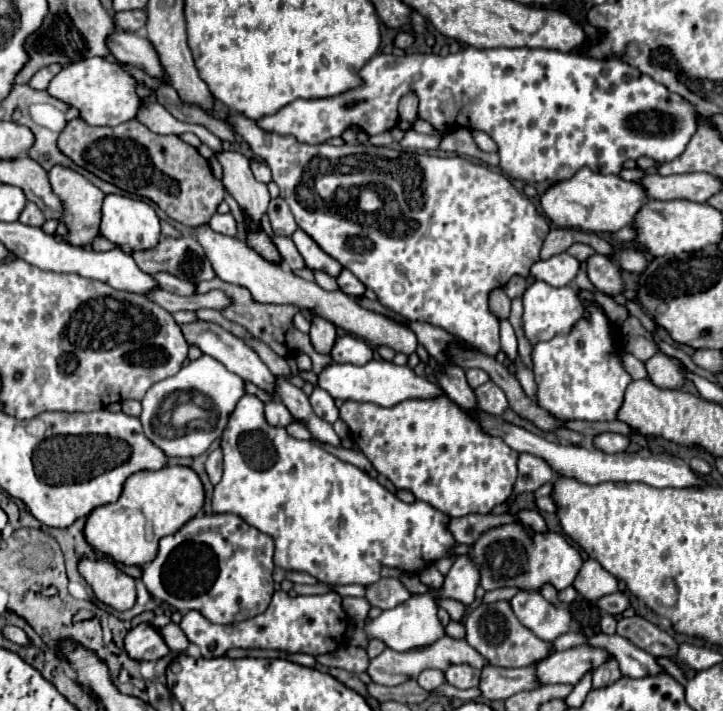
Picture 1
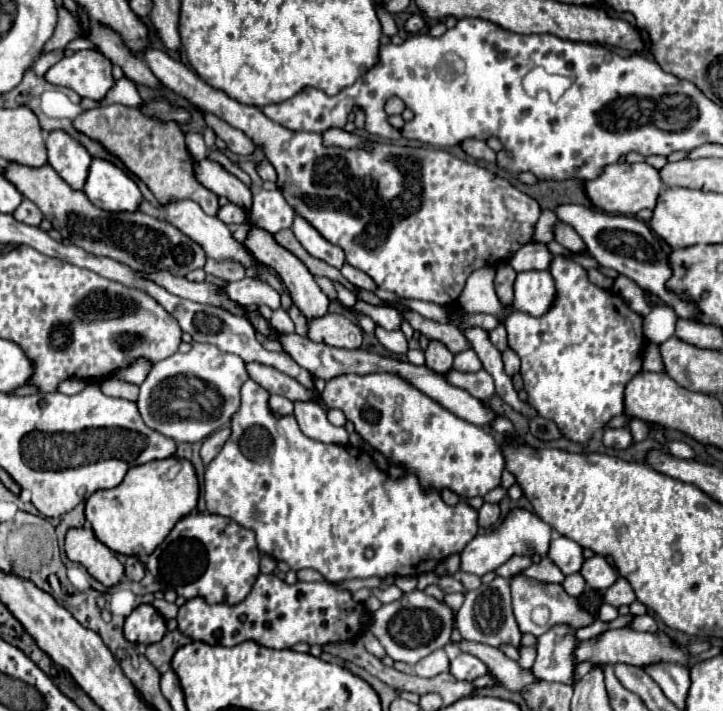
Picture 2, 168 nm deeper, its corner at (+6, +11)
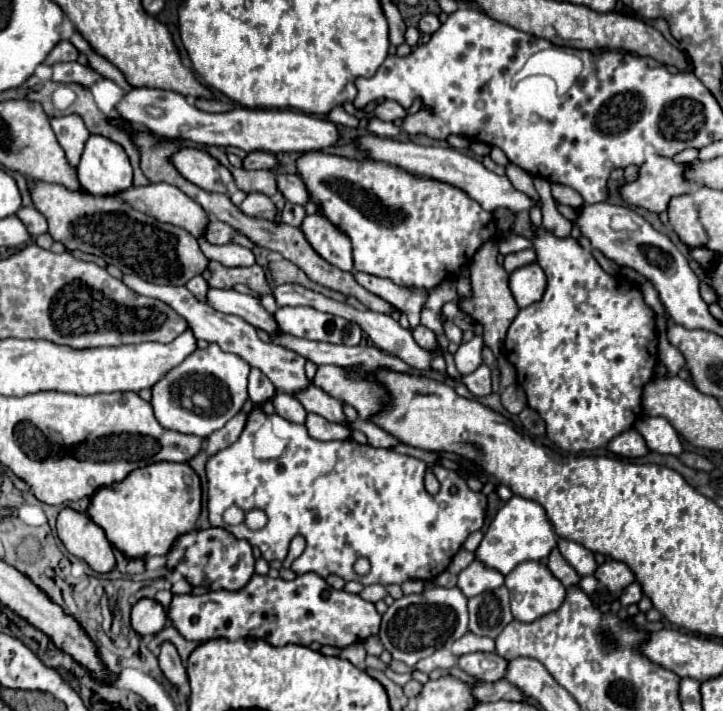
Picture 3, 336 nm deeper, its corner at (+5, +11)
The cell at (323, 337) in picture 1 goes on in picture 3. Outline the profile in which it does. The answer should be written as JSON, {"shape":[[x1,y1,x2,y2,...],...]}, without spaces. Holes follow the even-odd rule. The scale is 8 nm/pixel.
{"shape":[[183,147,171,157,171,161,187,181,211,193,227,193,227,185,233,181,231,171,201,149]]}

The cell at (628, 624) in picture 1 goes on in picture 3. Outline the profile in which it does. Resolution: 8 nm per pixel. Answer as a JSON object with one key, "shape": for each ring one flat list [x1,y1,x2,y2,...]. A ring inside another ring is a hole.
{"shape":[[497,587,469,599,469,631,475,635,497,637,513,621,509,609,509,591]]}

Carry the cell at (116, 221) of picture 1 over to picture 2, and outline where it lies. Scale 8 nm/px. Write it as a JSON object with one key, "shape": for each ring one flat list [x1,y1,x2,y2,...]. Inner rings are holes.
{"shape":[[92,157,84,193,94,205,108,211,138,211,142,201,142,193,132,177,102,157]]}

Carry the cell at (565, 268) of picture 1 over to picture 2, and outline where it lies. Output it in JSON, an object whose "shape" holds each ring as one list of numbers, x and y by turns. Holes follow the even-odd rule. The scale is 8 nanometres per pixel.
{"shape":[[526,243,512,255,508,263,516,273,520,273,520,271,530,271,530,269,548,269,550,261,552,261,552,253,548,251,546,245]]}

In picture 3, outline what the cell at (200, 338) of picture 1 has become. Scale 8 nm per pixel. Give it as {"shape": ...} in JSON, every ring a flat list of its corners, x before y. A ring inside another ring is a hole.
{"shape":[[313,383,309,385,309,389,301,389,301,393,295,393,295,397,309,413,317,413,317,415,325,417,327,421,335,421,335,423,347,425,347,419,343,415,341,403,337,399,329,397,325,391,317,389]]}

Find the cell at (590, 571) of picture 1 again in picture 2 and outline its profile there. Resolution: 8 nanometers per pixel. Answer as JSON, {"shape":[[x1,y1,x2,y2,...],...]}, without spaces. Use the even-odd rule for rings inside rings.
{"shape":[[594,555,592,559,586,559,580,573,586,579,588,587,592,587,596,591,604,591,604,589,612,587,618,579,616,569,600,555]]}

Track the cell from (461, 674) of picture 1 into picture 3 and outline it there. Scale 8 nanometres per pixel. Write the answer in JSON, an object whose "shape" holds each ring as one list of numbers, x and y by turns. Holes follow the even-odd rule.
{"shape":[[469,653,459,657,459,669,481,681,499,681,505,677,507,661,497,653]]}

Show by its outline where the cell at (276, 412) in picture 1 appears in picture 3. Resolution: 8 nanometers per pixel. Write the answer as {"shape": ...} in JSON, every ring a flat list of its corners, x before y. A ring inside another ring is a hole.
{"shape":[[279,391,273,399,273,407,275,407,275,413,281,415,283,419,293,421,293,423,305,423,307,411,303,409,303,405,293,395]]}

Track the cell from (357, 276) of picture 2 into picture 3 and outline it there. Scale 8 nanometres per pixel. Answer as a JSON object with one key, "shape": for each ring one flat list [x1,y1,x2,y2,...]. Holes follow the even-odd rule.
{"shape":[[353,271,353,277,367,291,383,297,385,301,389,301,391,305,395,305,401,313,405,313,409,317,411,329,415,329,419,325,419,313,421,313,421,307,423,307,423,303,427,299,423,291,399,287,399,285,395,285,389,279,367,275,367,273,361,273,361,271]]}

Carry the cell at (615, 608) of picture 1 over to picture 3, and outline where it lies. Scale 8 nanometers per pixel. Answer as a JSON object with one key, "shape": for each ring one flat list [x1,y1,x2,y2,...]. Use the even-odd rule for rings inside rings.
{"shape":[[633,581,631,585,627,585,627,587,621,591,619,603,621,603,623,607,627,607,627,605,633,605,633,603,639,603,641,597,643,597,643,593,641,593,641,585,639,585,637,581]]}

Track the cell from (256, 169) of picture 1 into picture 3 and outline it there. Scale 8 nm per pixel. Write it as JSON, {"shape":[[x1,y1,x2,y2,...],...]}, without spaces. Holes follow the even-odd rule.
{"shape":[[279,173,277,175,277,189,285,195,287,201,291,203,307,203,309,201,309,193,301,181,299,175,293,175,293,173]]}

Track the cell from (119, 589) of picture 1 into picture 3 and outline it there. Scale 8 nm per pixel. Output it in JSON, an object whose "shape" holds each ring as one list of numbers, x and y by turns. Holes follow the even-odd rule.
{"shape":[[65,507,57,517,57,535,65,549,83,559,93,571,109,573,115,569,113,547,103,529,95,525,89,515]]}

